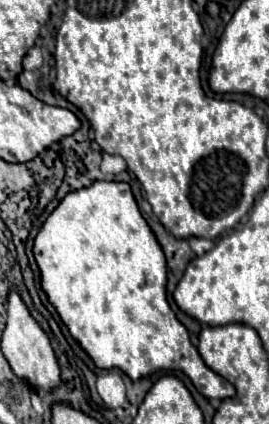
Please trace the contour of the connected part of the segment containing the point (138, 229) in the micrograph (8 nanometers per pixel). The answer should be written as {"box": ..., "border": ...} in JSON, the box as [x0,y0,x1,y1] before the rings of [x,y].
{"box":[33,181,235,399],"border":[[[95,181],[89,187],[67,193],[39,229],[33,255],[41,271],[43,291],[97,367],[119,367],[133,381],[161,369],[183,371],[207,399],[229,399],[235,395],[235,387],[203,363],[187,327],[169,307],[165,253],[143,219],[129,183]]]}

